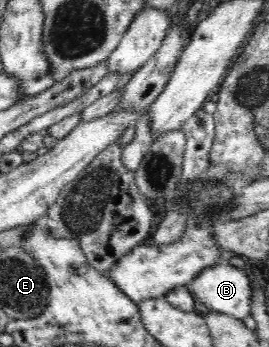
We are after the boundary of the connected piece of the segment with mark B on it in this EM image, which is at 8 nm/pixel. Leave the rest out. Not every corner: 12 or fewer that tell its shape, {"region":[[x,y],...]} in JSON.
{"region":[[213,265],[187,287],[210,310],[244,320],[251,280],[232,265]]}

